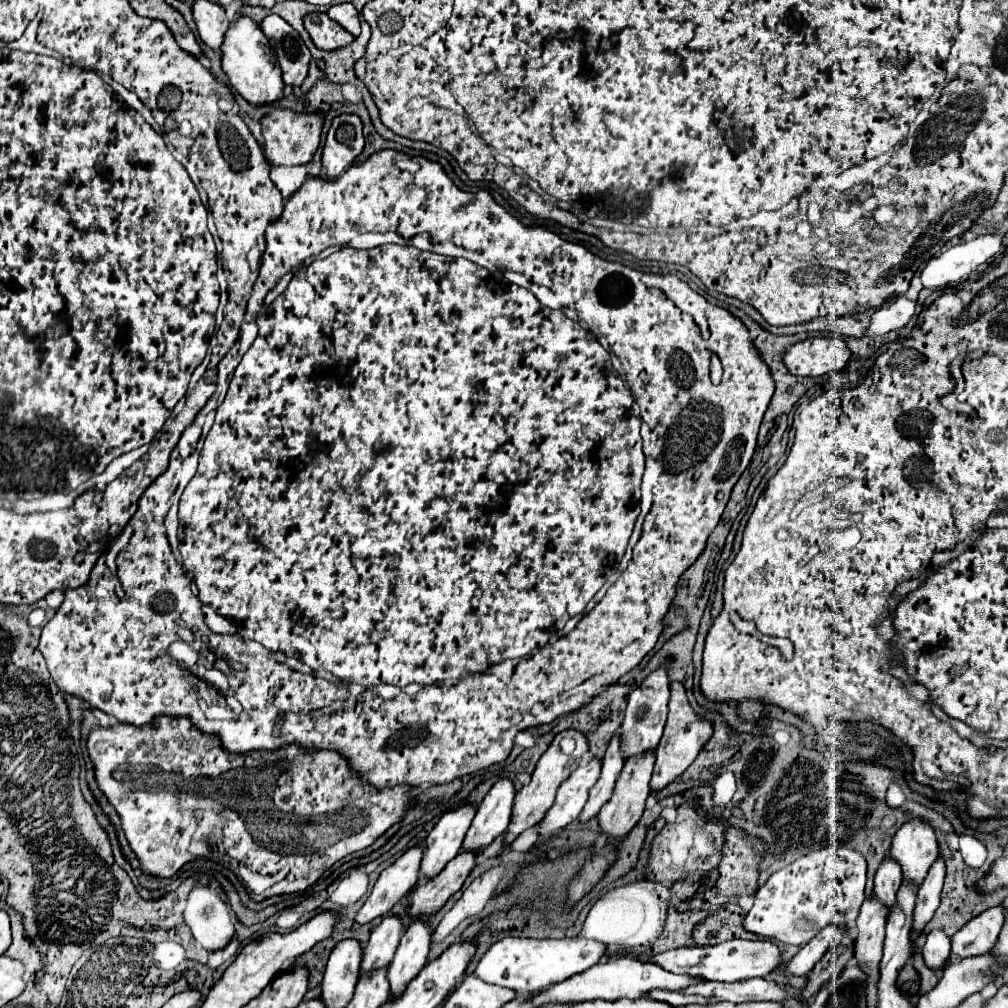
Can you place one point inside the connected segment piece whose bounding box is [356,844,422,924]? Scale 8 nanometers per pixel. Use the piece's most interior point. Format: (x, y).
(396, 881)

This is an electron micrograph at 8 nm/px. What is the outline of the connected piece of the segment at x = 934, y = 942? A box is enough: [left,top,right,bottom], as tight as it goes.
[922,930,950,974]

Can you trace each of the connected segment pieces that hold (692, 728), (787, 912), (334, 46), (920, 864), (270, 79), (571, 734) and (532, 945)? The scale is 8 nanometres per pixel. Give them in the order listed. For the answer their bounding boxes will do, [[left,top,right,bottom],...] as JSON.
[[650,682,712,792],[744,846,866,946],[304,14,354,50],[888,820,938,886],[222,18,284,106],[504,730,588,848],[474,938,612,996]]

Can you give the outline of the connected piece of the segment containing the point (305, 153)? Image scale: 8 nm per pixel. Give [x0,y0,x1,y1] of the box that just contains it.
[262,110,324,166]

